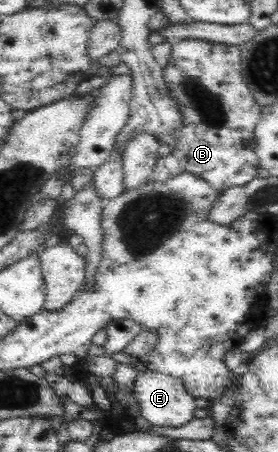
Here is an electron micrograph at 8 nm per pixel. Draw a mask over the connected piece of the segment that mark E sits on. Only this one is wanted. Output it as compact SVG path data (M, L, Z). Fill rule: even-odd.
M146 369L143 373L138 373L133 381L132 390L141 417L151 426L171 426L177 427L193 419L193 413L200 405L200 402L193 398L179 379L175 377L157 373L151 369Z

